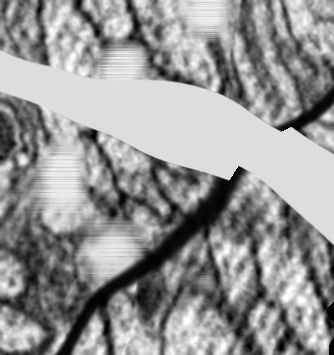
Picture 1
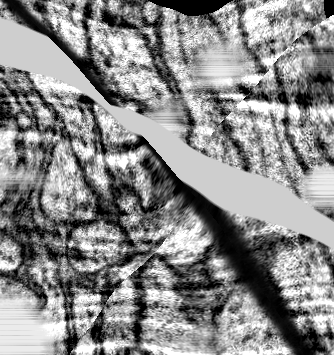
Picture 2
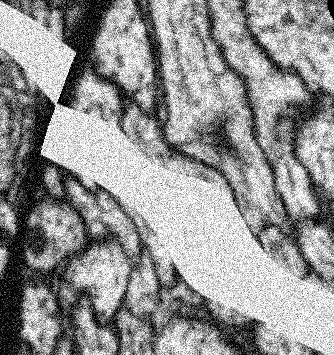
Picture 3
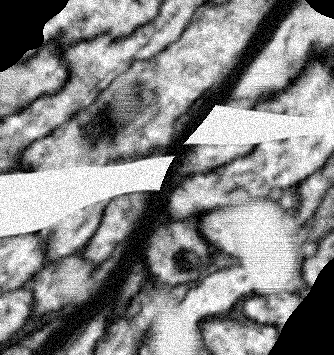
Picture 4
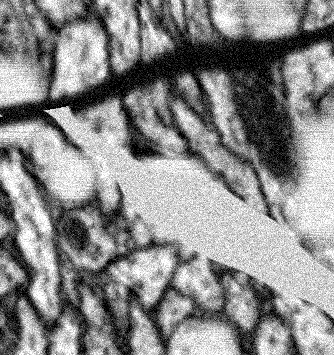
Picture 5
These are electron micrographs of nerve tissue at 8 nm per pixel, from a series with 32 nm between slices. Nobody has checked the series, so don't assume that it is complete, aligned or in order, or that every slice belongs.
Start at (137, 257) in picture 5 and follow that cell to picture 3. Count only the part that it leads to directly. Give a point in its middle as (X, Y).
(105, 273)

